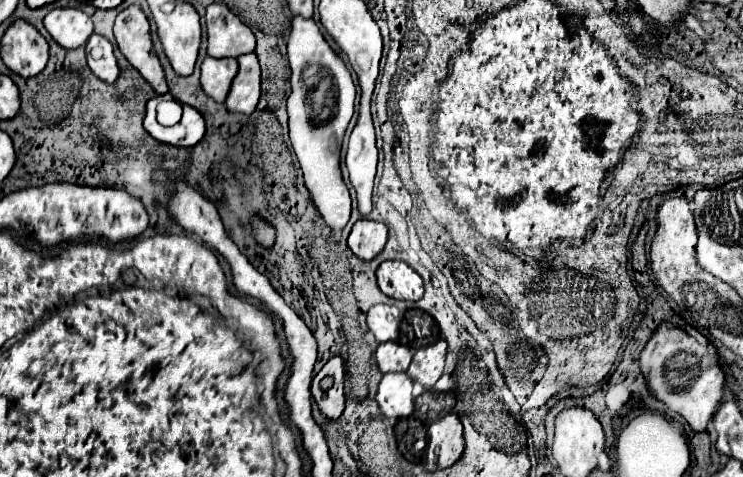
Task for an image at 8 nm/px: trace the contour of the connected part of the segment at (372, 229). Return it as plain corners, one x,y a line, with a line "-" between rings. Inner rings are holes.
361,219
353,225
349,235
349,249
359,259
375,259
387,241
387,227
377,221

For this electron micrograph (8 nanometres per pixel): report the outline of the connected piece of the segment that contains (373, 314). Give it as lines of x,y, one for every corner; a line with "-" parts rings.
375,305
367,313
367,327
377,341
395,341
399,331
401,311
393,305

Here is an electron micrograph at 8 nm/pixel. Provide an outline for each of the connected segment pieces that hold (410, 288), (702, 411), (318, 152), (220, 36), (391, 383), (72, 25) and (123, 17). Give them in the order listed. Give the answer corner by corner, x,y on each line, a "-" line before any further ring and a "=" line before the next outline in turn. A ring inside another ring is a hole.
385,261
377,269
377,285
391,299
417,301
423,295
423,279
403,261
=
661,321
647,341
639,357
641,371
649,385
649,391
663,401
673,413
679,413
693,431
705,431
717,405
723,401
725,375
717,359
709,359
707,345
701,345
681,327
669,321
=
295,17
287,41
287,55
291,65
291,95
287,99
289,139
293,143
297,161
303,171
303,181
311,193
311,201
333,231
341,231
351,215
349,189
341,177
339,153
343,135
353,117
355,85
343,59
323,39
313,19
=
209,5
207,15
207,55
215,59
239,57
255,51
253,31
225,5
=
385,373
377,389
377,405
381,413
385,417
409,417
413,411
411,389
413,379
407,373
=
57,7
45,15
45,29
61,47
75,49
85,45
87,37
93,33
93,23
81,9
=
137,3
125,7
115,19
115,41
125,59
143,75
155,93
167,93
165,75
157,55
153,53
149,21

